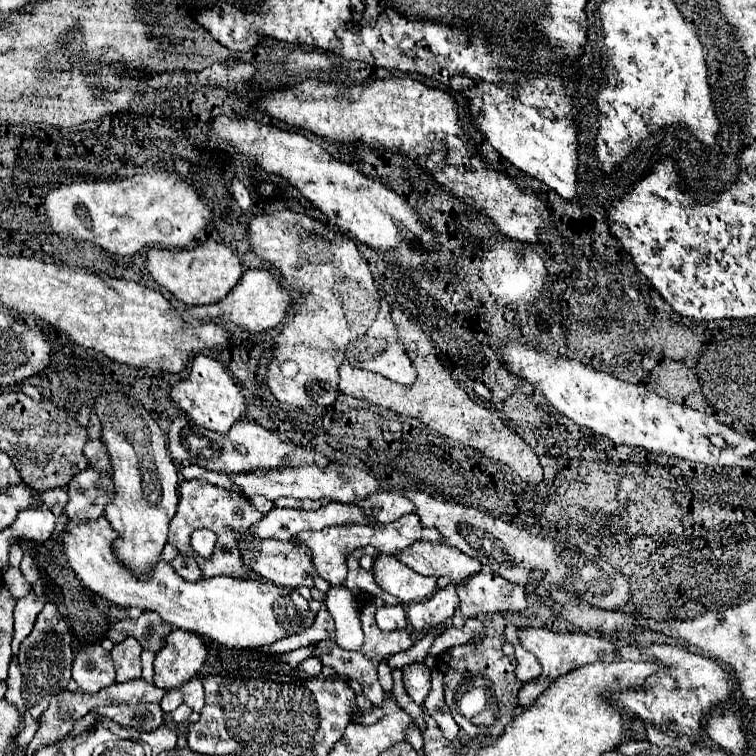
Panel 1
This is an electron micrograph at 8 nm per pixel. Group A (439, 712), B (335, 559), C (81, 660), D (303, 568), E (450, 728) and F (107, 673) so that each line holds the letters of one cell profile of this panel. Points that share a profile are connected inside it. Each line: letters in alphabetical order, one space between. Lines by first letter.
A E
B
C F
D

